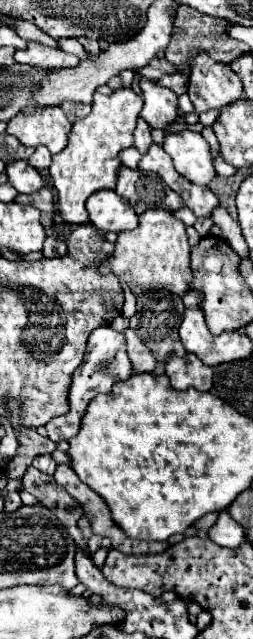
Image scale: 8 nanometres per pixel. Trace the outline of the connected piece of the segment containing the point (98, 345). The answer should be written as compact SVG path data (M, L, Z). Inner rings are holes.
M98 327L90 333L90 339L88 339L88 349L86 349L86 357L84 357L84 363L74 371L72 375L72 385L70 385L70 411L66 415L60 415L56 419L52 419L48 425L46 425L46 431L48 431L48 437L58 443L62 439L70 439L74 437L78 431L80 431L80 423L82 423L82 417L86 413L86 407L88 403L98 395L98 393L108 393L112 389L112 385L116 381L122 381L122 379L128 379L132 375L132 367L130 367L130 359L128 359L128 353L126 353L126 341L124 341L124 335L114 331L112 327Z

